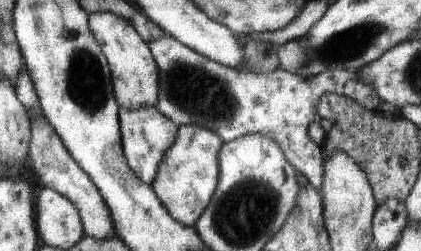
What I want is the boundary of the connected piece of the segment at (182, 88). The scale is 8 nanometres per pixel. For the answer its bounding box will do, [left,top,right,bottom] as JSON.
[147,35,382,196]

